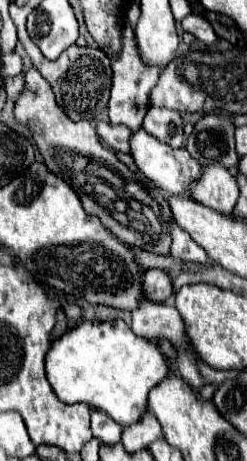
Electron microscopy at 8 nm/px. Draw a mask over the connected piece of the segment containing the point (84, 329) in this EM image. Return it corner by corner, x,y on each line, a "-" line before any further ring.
120,318
104,322
82,320
78,326
50,342
44,362
46,378
64,404
84,402
108,412
124,426
142,418
148,410
146,394
150,386
162,382
168,374
168,360
160,348
146,338
136,336

